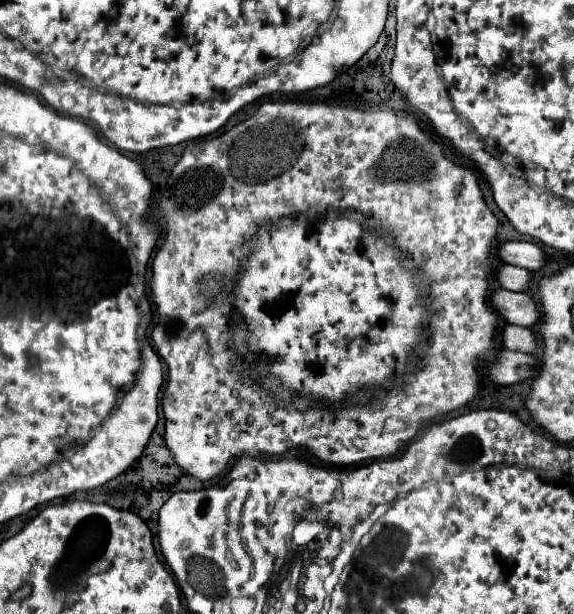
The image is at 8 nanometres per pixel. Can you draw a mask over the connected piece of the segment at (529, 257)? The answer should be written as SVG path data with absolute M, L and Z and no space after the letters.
M507 241L499 249L499 259L503 263L517 265L517 267L523 267L527 271L539 271L545 265L547 255L535 243Z

